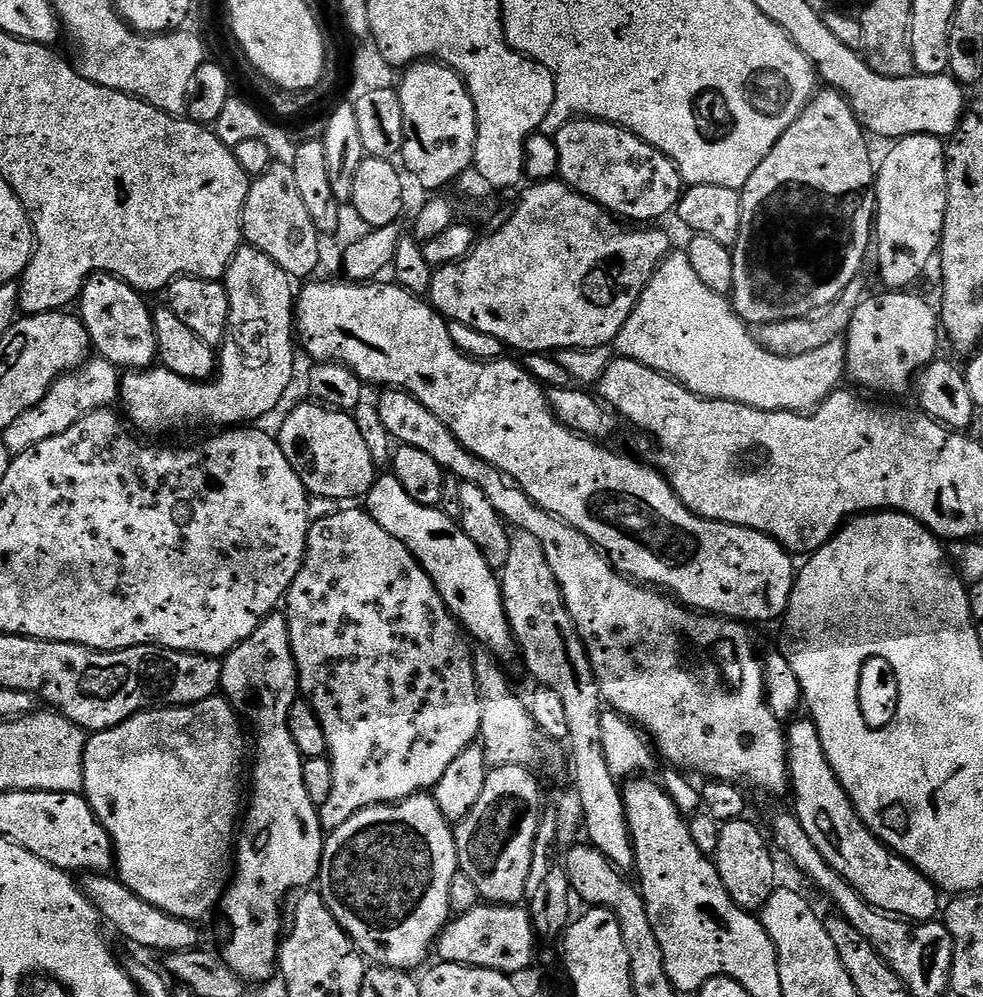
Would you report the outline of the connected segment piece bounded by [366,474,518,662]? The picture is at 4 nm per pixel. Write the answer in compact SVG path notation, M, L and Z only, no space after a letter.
M391 474L377 475L376 481L373 482L366 497L366 511L372 515L374 522L378 522L382 526L382 530L386 530L386 534L398 538L398 542L402 542L402 546L406 546L410 550L413 558L424 567L426 574L436 584L438 594L442 594L446 606L459 620L461 628L477 645L480 643L481 649L491 652L501 662L517 659L518 645L515 636L512 635L510 622L506 618L499 575L486 562L482 550L478 550L478 546L474 546L474 542L470 542L470 538L466 538L466 534L461 530L457 521L448 518L439 507L427 508L414 498L410 498L410 494L406 490L402 490L400 478Z

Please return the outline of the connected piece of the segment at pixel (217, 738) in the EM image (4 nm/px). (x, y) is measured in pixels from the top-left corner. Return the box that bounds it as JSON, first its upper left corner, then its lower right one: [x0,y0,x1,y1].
[83,694,244,922]

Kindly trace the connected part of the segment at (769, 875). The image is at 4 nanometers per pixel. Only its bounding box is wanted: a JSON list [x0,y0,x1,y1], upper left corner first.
[714,818,778,914]

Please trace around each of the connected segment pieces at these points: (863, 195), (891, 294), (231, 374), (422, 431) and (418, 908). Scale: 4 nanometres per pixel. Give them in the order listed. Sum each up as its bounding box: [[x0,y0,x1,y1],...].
[[730,86,876,326],[846,290,942,396],[119,246,297,433],[375,390,789,796],[318,794,457,970]]

